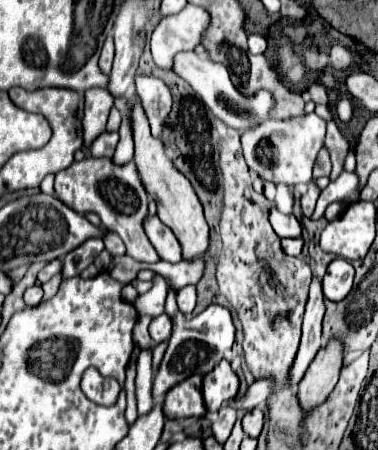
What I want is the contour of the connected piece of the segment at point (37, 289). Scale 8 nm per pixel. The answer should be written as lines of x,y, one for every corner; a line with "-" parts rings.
35,284
35,286
31,286
31,288
25,290
23,300
25,300
27,306
37,306
41,302
41,296
43,296
43,290
41,290
41,286

